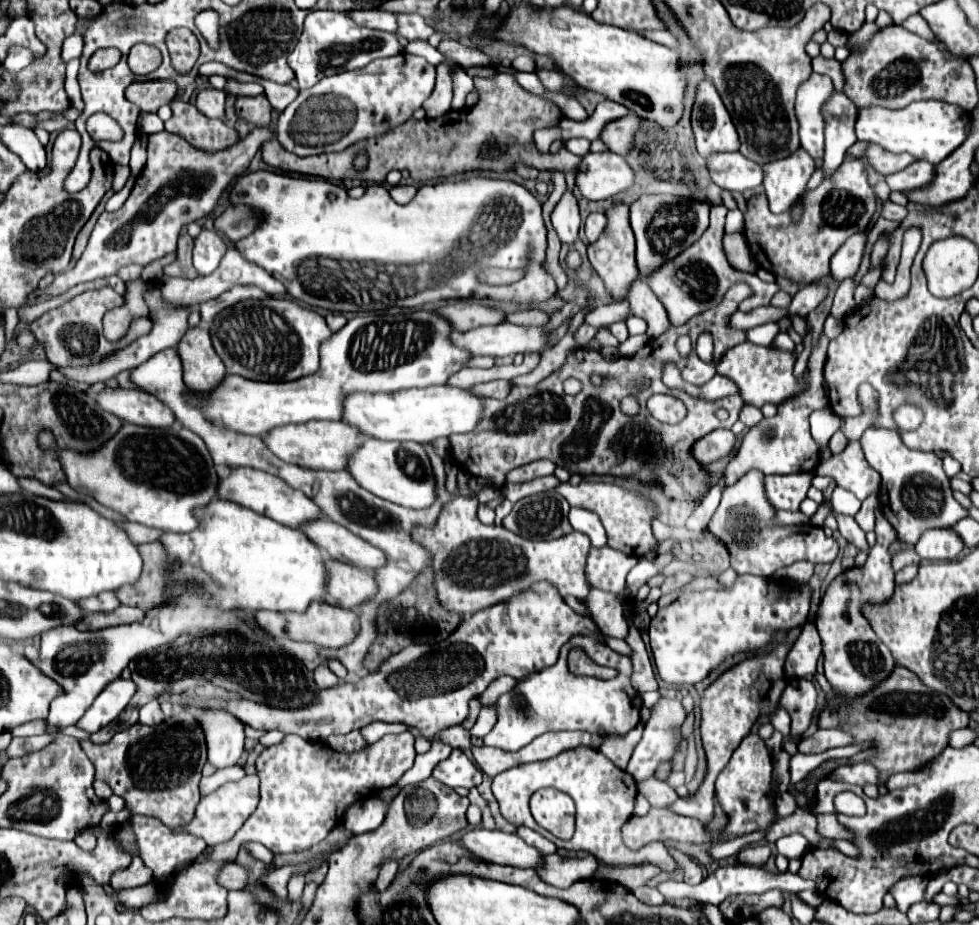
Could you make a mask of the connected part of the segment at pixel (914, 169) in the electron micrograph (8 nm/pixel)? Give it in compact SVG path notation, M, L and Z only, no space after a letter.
M921 160L921 162L913 162L911 166L907 166L901 172L889 174L887 184L891 190L911 192L911 190L923 190L923 188L931 186L933 178L935 178L935 166Z

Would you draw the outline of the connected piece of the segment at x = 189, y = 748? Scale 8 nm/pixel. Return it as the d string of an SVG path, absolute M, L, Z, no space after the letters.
M187 712L173 714L157 726L135 724L117 732L111 742L99 746L89 740L81 742L85 754L93 762L95 780L105 780L113 794L125 800L133 814L155 816L167 826L183 826L191 822L199 804L201 768L207 762L207 744L199 720Z

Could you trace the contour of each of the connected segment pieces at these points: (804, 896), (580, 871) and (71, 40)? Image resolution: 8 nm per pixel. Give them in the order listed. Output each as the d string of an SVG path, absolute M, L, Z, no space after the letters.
M803 890L797 894L797 898L801 898L805 904L809 904L811 908L819 906L823 902L823 896L817 892L817 890Z
M557 850L555 854L547 856L547 868L539 870L539 876L557 888L569 888L573 882L593 878L601 862L597 862L595 856L575 856L567 850Z
M83 18L83 20L79 20L79 24L77 24L77 30L75 30L75 34L71 34L65 42L63 42L63 52L61 52L61 58L63 58L63 62L67 64L69 60L73 60L73 58L77 58L79 54L81 54L81 48L83 48L83 38L79 36L81 32L81 26L83 26L83 22L87 22L89 18Z

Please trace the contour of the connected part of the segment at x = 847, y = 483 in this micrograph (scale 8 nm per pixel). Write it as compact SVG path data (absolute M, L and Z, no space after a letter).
M847 448L839 456L831 456L829 460L823 460L817 468L817 474L821 476L833 476L837 486L843 486L845 490L853 492L861 502L880 488L881 477L871 466L867 466L861 460L847 458Z

